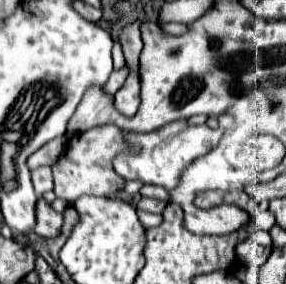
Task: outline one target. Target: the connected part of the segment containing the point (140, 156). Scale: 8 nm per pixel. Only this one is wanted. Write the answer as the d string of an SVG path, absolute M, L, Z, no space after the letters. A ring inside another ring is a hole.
M186 119L180 121L172 121L168 123L168 127L162 127L158 131L152 133L136 133L136 131L122 131L124 143L128 145L128 151L120 151L112 165L114 171L124 179L124 181L142 181L142 183L152 183L152 185L162 185L164 189L174 189L178 185L178 177L180 173L200 155L206 155L208 151L212 151L220 137L222 137L222 129L210 129L208 125L188 125Z

